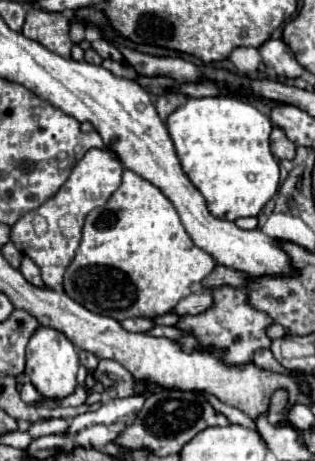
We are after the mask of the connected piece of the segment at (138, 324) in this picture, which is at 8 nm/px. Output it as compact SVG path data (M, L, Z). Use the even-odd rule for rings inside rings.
M138 317L138 319L124 319L122 325L128 329L128 331L136 331L136 333L146 333L150 329L156 327L154 319L144 319L144 317Z

